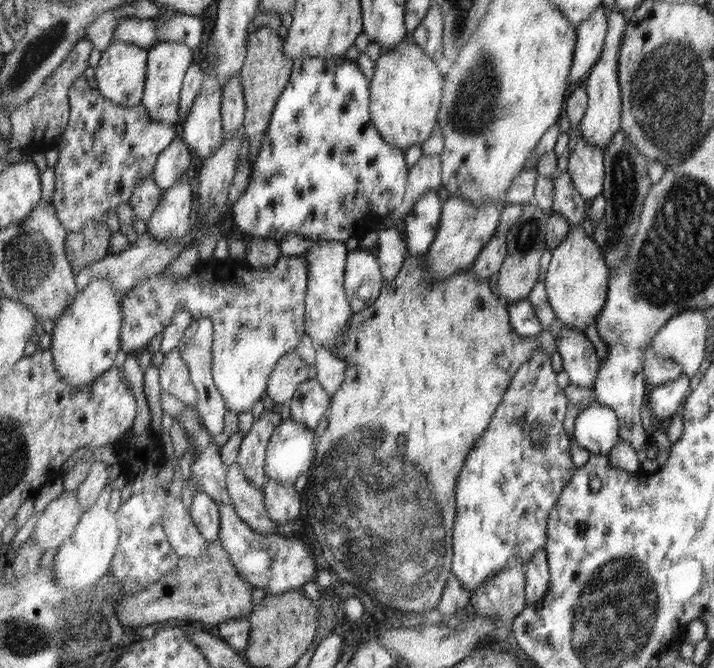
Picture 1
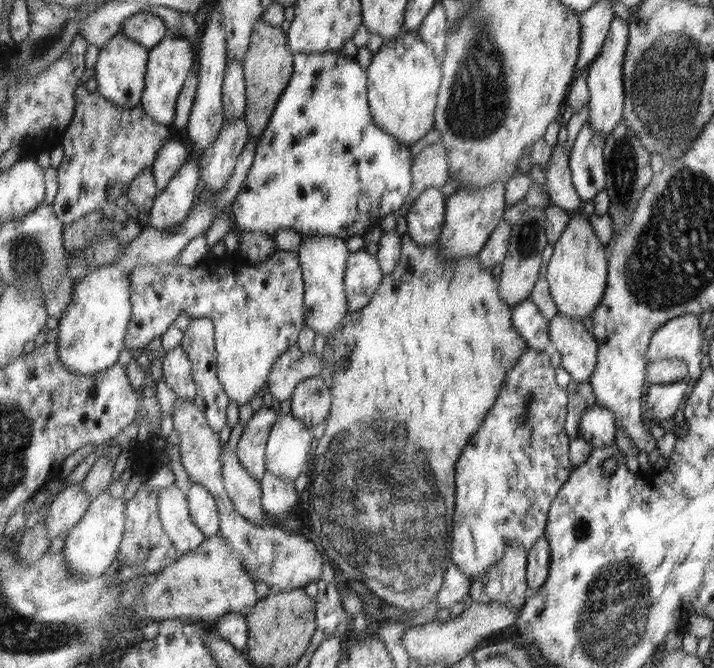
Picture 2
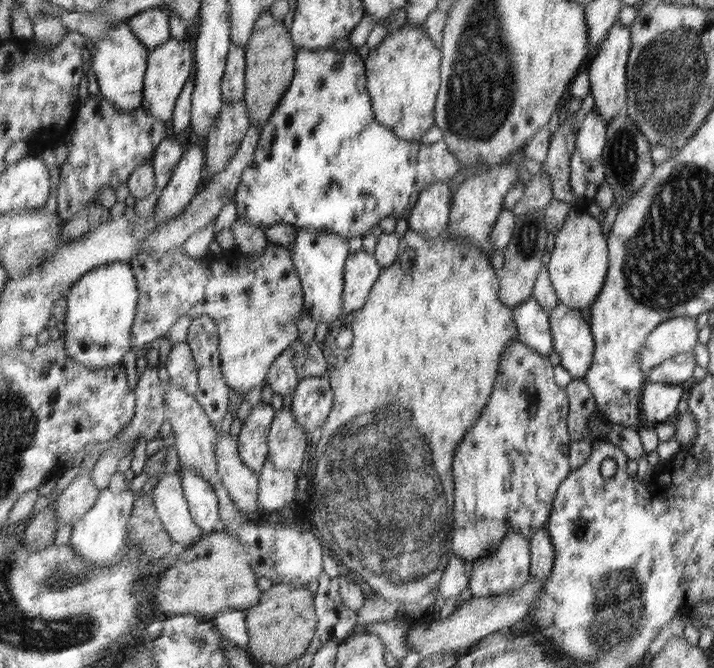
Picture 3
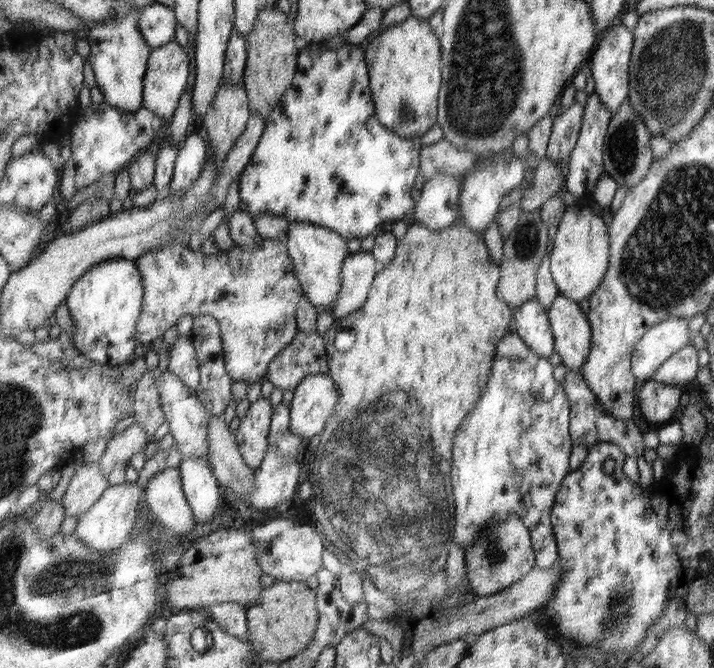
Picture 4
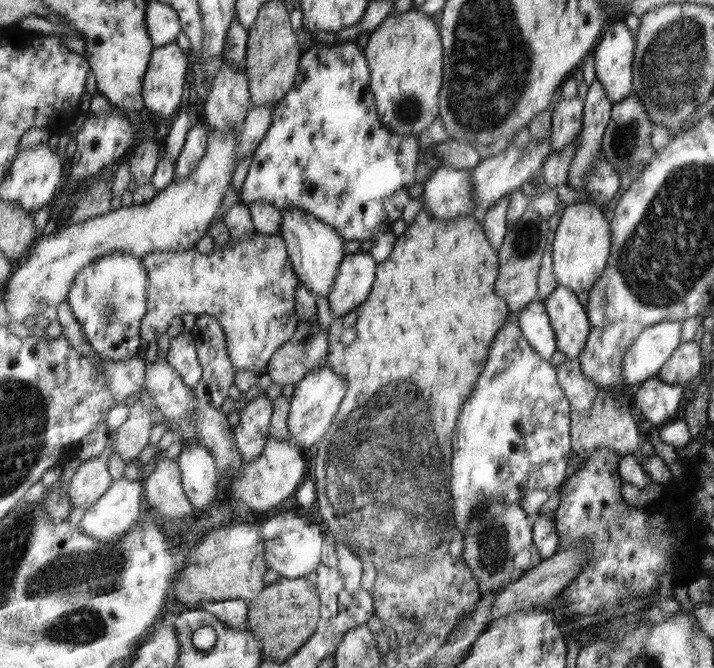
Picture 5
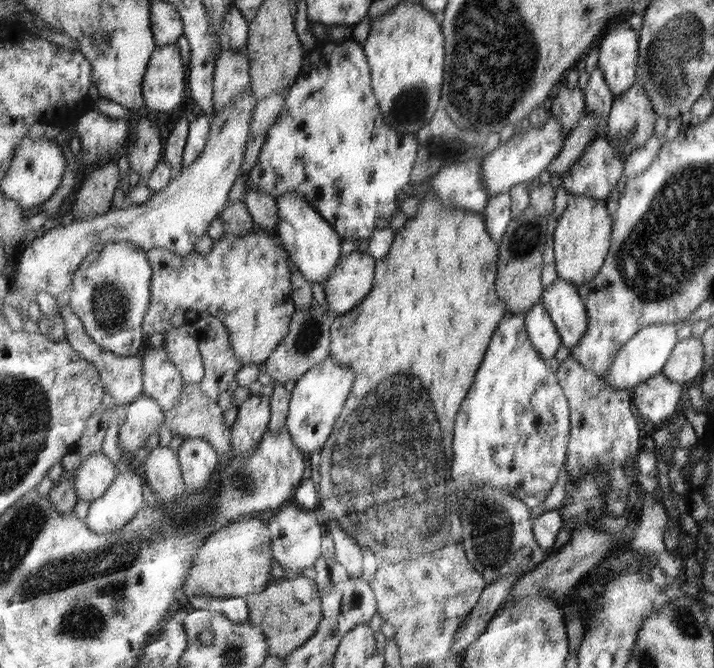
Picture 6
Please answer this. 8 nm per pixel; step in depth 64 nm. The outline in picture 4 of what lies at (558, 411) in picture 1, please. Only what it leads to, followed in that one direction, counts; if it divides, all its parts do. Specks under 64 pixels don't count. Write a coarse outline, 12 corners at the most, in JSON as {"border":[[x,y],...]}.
{"border":[[517,330],[455,434],[455,543],[571,472],[570,397]]}

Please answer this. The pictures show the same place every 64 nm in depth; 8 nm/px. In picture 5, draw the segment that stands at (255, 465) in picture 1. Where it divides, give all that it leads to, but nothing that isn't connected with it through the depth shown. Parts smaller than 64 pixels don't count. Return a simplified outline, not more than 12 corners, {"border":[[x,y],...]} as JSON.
{"border":[[264,394],[239,411],[234,434],[245,463],[263,455],[274,401]]}

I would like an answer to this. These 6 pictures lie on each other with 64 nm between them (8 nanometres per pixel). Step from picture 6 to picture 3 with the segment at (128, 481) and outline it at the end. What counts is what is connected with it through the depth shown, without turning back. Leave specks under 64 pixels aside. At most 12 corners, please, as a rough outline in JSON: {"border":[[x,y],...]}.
{"border":[[103,489],[72,525],[77,555],[108,566],[125,552],[135,500]]}

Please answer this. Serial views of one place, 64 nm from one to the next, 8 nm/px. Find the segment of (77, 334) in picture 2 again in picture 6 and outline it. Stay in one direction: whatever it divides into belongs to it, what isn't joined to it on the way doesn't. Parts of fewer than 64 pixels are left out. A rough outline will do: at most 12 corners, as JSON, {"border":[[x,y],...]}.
{"border":[[133,241],[99,243],[70,308],[104,352],[137,356],[153,268]]}

